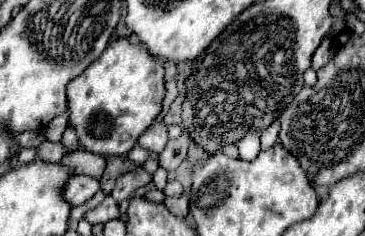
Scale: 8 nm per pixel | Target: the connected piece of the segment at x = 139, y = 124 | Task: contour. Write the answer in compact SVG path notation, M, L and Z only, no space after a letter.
M117 38L113 40L101 58L85 70L85 74L79 74L73 78L67 86L67 98L69 98L69 124L75 126L77 138L83 150L89 150L93 154L103 156L127 156L129 150L137 144L139 136L157 120L157 116L163 110L163 98L165 98L165 60L155 58L145 50L145 46L131 44L129 38Z

